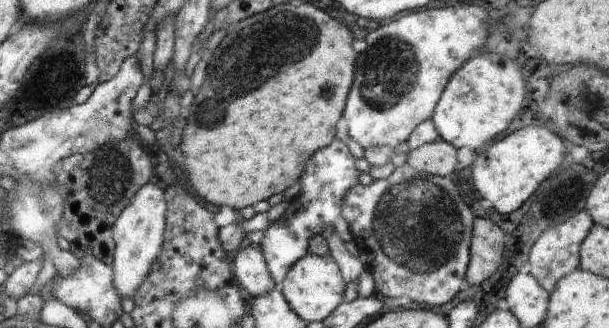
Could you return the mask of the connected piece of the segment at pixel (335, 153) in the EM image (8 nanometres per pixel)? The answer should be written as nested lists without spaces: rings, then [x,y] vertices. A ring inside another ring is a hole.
[[[336,138],[326,148],[315,152],[300,177],[299,195],[286,204],[284,214],[263,232],[261,252],[278,286],[287,272],[308,254],[309,242],[316,235],[334,231],[343,243],[353,239],[350,225],[343,219],[341,208],[346,193],[359,183],[360,173],[355,162],[347,144]]]

